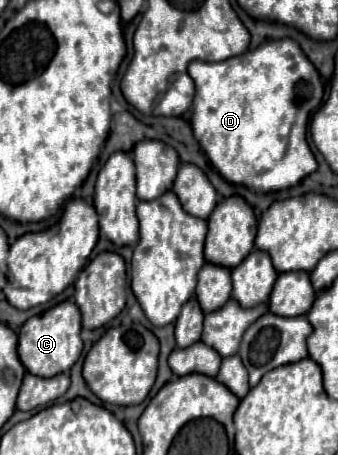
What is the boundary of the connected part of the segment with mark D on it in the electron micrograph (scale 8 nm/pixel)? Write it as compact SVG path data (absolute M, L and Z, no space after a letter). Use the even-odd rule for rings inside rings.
M269 40L223 62L195 60L189 66L187 72L197 86L191 108L193 136L227 182L277 192L317 170L307 144L311 104L295 100L295 82L311 80L315 68L295 40Z

